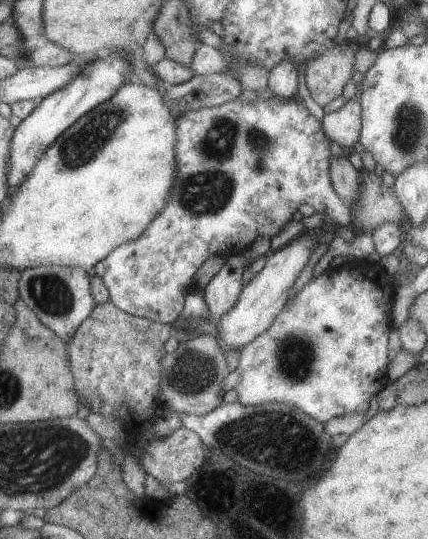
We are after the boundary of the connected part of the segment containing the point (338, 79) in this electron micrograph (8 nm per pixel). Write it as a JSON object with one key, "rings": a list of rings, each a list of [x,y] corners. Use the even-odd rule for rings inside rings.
{"rings":[[[343,40],[325,54],[318,55],[306,65],[304,80],[311,99],[323,107],[341,96],[345,83],[349,81],[354,49]]]}

